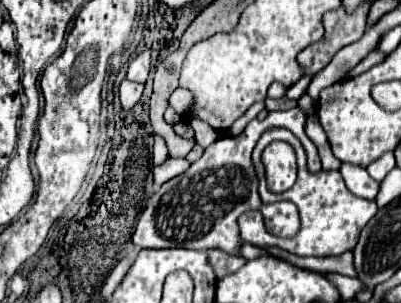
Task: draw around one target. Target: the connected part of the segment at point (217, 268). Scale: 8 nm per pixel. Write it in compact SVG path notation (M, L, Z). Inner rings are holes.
M208 250L206 254L208 254L210 266L212 266L218 280L222 280L224 276L236 272L240 266L246 264L246 260L242 256L230 256L230 254L222 252L222 250Z

